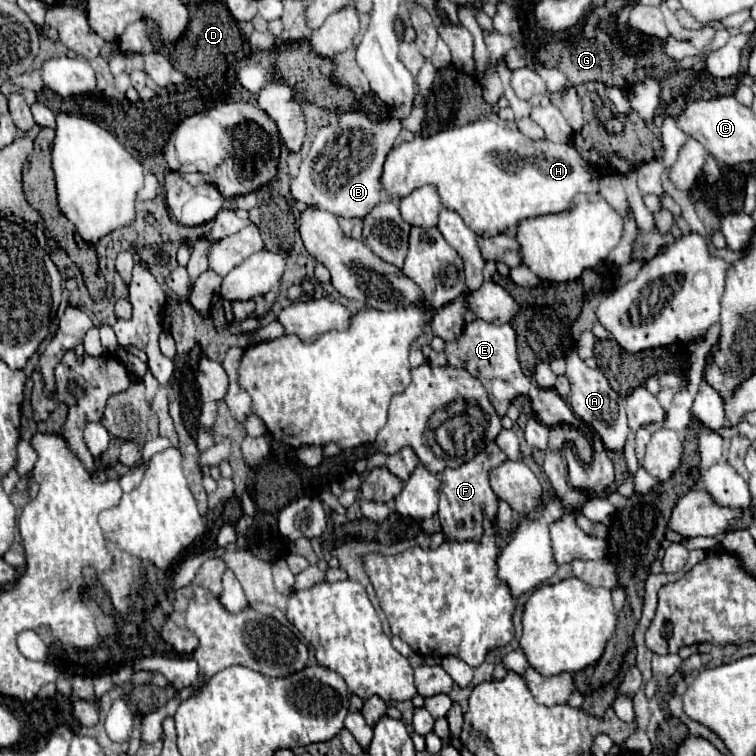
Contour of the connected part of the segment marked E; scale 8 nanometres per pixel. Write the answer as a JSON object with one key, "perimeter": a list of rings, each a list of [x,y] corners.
{"perimeter":[[[476,319],[466,324],[466,331],[464,333],[460,333],[452,341],[446,341],[444,359],[446,359],[448,365],[464,365],[464,369],[468,369],[474,377],[480,377],[482,385],[490,393],[490,401],[496,407],[498,415],[506,413],[506,403],[500,403],[494,397],[492,387],[494,387],[494,381],[498,377],[518,377],[518,375],[522,375],[522,371],[518,369],[520,363],[518,363],[518,355],[516,355],[516,333],[514,333],[510,323],[494,325],[482,321],[482,319]]]}

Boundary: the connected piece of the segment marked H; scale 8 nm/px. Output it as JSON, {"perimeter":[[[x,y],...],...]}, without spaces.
{"perimeter":[[[492,119],[446,129],[428,139],[416,135],[410,143],[394,145],[380,183],[392,199],[402,199],[426,183],[436,185],[444,207],[456,211],[480,237],[504,233],[528,217],[560,213],[576,193],[598,191],[598,177],[574,147],[532,141],[516,127],[500,127]]]}

